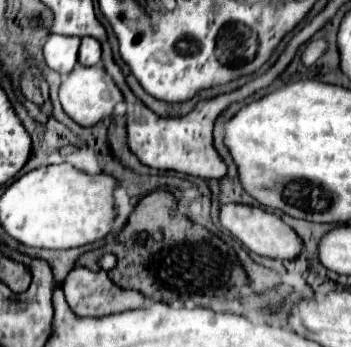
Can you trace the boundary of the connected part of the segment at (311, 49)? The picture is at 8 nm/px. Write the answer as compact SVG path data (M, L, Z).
M312 39L312 41L306 45L304 53L302 53L302 63L304 63L306 67L310 67L310 65L324 53L324 49L326 49L326 41L324 41L324 39Z

